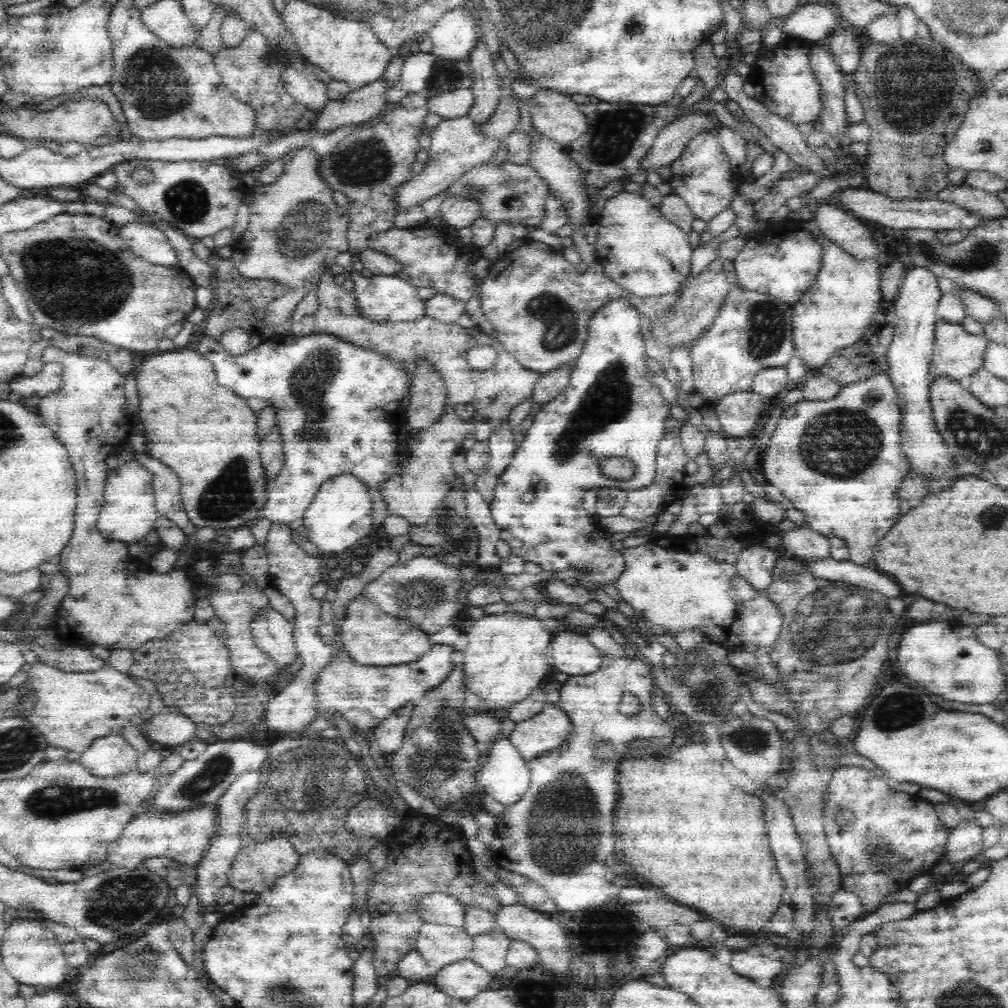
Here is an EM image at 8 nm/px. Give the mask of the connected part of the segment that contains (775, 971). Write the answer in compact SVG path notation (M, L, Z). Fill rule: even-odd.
M754 950L754 954L748 952L734 952L731 958L734 972L740 976L746 976L750 980L760 980L761 978L776 978L780 974L782 961L776 956L764 956Z

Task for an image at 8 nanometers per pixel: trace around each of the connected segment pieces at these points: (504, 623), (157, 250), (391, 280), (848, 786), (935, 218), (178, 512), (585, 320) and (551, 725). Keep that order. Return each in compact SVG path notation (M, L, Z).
M514 612L484 615L469 622L463 632L468 638L468 646L462 652L464 684L467 692L482 698L479 708L484 709L484 714L501 715L538 688L552 665L550 644L554 633L551 624Z
M129 222L119 228L119 236L132 253L150 264L168 268L180 266L176 251L156 224Z
M347 273L354 281L353 293L356 297L358 312L378 323L414 322L425 316L425 301L418 296L418 288L395 275L357 276Z
M840 766L834 771L825 792L824 832L830 853L842 874L841 888L860 897L862 912L866 915L886 903L890 895L906 889L917 876L929 874L942 860L951 830L938 818L934 803L926 804L922 796L894 792L882 777L874 776L860 766Z
M848 187L844 190L836 191L834 197L842 208L857 218L872 220L872 222L878 222L878 224L882 224L886 228L894 228L896 230L911 228L932 229L935 231L956 229L967 233L985 222L978 213L972 213L972 211L968 211L965 208L941 201L939 197L894 201L886 195L881 195L880 192L874 192L872 189L864 190L864 188L859 187Z
M136 452L134 459L152 473L155 508L159 516L172 520L185 535L194 533L195 526L183 509L178 476L155 458L150 458L146 452Z
M527 240L522 247L514 248L504 257L492 262L492 269L480 281L480 306L488 321L491 322L495 336L509 352L527 369L545 373L561 367L580 356L589 322L592 315L608 301L626 296L626 293L609 276L606 276L602 263L594 261L585 270L578 273L568 260L553 247Z
M546 702L542 710L529 720L516 723L509 741L528 762L538 756L553 754L572 733L572 722L560 707Z

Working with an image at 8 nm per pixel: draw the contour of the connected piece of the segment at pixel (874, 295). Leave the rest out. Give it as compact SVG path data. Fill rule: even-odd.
M816 232L823 247L822 264L818 276L806 292L791 305L793 345L798 356L810 370L820 370L828 364L836 350L854 346L863 337L864 330L873 329L874 314L878 312L882 295L881 271L878 259L856 260L838 245Z

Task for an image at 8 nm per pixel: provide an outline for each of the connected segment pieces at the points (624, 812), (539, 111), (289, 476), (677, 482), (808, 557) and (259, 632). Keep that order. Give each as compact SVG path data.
M688 742L680 748L672 748L668 752L666 758L660 756L648 756L648 758L630 758L630 760L622 760L620 764L620 800L618 800L618 810L616 810L616 820L614 820L614 828L620 832L622 836L622 844L624 844L624 856L626 862L646 880L650 880L652 884L656 884L658 888L664 890L664 894L668 894L670 898L674 898L674 902L684 904L688 908L696 908L698 912L710 916L712 920L718 920L718 924L724 924L726 930L728 926L732 926L734 934L736 930L742 934L756 934L762 937L765 924L772 918L776 909L782 904L781 896L784 893L784 881L780 878L778 870L776 870L776 862L766 838L766 824L764 824L764 803L762 799L746 794L739 786L732 784L728 777L724 775L722 764L718 760L714 760L704 743L694 744Z
M538 89L525 104L536 131L542 137L556 141L562 148L567 148L586 133L587 119L570 96Z
M326 333L296 336L296 335L276 335L270 339L264 339L255 348L249 348L246 354L240 356L231 355L223 346L220 341L214 340L212 337L206 335L198 344L198 353L204 358L210 360L216 370L216 376L218 376L218 382L224 386L224 388L230 388L232 392L236 392L240 398L262 398L262 400L268 400L271 407L276 411L275 426L278 427L279 433L282 439L282 452L283 452L283 465L280 472L272 478L272 482L266 484L267 501L265 507L262 510L262 518L268 519L271 523L290 524L294 520L302 519L302 516L306 514L306 510L314 496L318 492L322 483L327 480L338 476L339 474L352 473L358 476L358 479L366 482L368 485L368 491L370 491L370 497L375 502L380 500L381 484L386 480L392 478L400 469L400 464L407 455L407 418L406 409L403 405L403 401L406 401L408 393L409 379L408 371L404 367L402 361L392 360L386 355L378 354L376 351L370 351L366 348L362 348L356 344L348 343L338 337Z
M676 423L674 427L666 428L665 435L657 444L653 481L641 489L627 492L626 502L621 510L622 516L626 516L630 520L644 520L644 518L658 513L676 500L685 498L688 487L684 483L684 477L687 476L684 472L684 466L686 466L689 458L681 443L680 428L682 426L682 423Z
M796 527L780 532L784 550L803 562L822 560L831 556L829 539L808 527Z
M264 610L252 620L252 636L262 652L281 667L298 664L298 651L293 639L293 625L273 610Z

